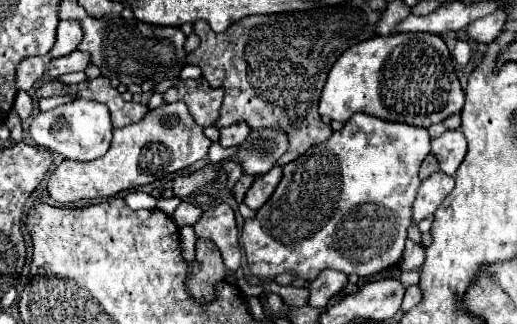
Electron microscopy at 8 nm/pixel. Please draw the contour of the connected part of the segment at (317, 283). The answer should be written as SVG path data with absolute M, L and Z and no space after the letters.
M324 270L314 282L310 282L308 290L308 306L312 308L326 308L332 296L336 296L348 282L348 276L336 270Z

